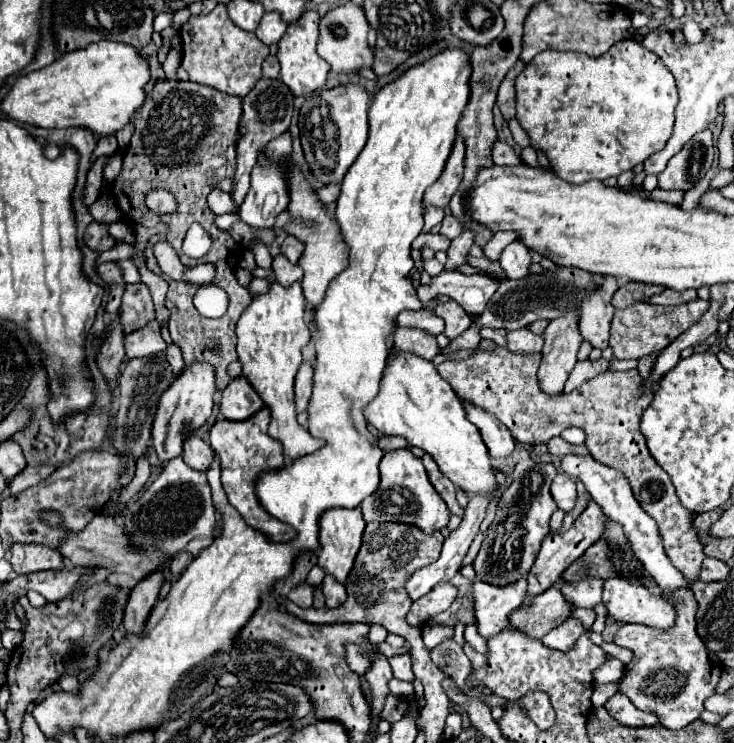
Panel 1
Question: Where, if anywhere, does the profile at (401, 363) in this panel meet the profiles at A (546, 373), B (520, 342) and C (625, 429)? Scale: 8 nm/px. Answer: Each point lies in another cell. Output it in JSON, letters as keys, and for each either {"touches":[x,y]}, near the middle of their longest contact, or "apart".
{"A":"apart","B":"apart","C":{"touches":[474,404]}}

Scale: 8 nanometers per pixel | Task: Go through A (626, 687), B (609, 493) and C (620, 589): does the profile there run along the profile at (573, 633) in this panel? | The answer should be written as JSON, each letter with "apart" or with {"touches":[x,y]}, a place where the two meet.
{"A":"apart","B":"apart","C":"apart"}

